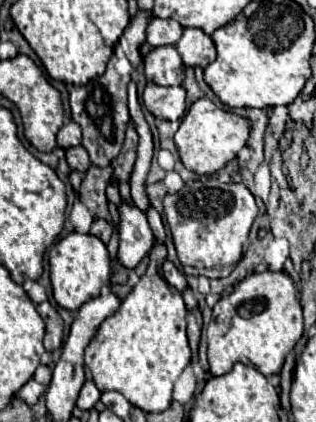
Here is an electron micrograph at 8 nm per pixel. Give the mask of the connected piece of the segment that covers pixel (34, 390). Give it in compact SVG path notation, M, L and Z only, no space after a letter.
M30 379L22 389L20 389L20 397L28 403L28 405L34 405L36 401L38 401L38 397L44 393L44 385L40 385L40 383L36 383L34 379Z

